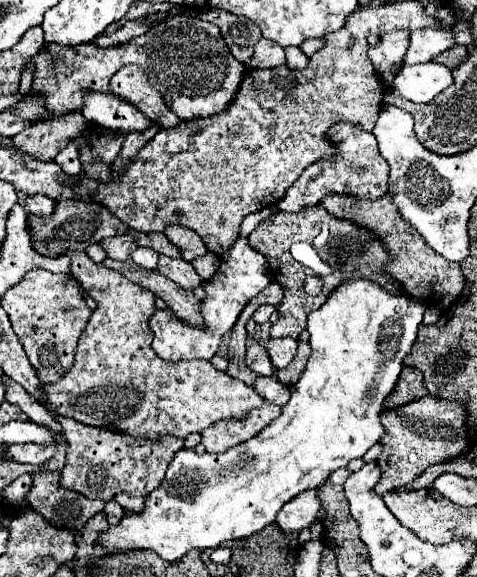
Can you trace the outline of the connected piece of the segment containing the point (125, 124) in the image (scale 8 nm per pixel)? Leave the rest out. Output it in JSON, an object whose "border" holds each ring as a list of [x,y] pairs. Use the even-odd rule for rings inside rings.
{"border":[[[86,92],[82,114],[90,124],[124,134],[144,132],[144,128],[150,128],[148,116],[144,116],[136,106],[112,96],[110,92]]]}

